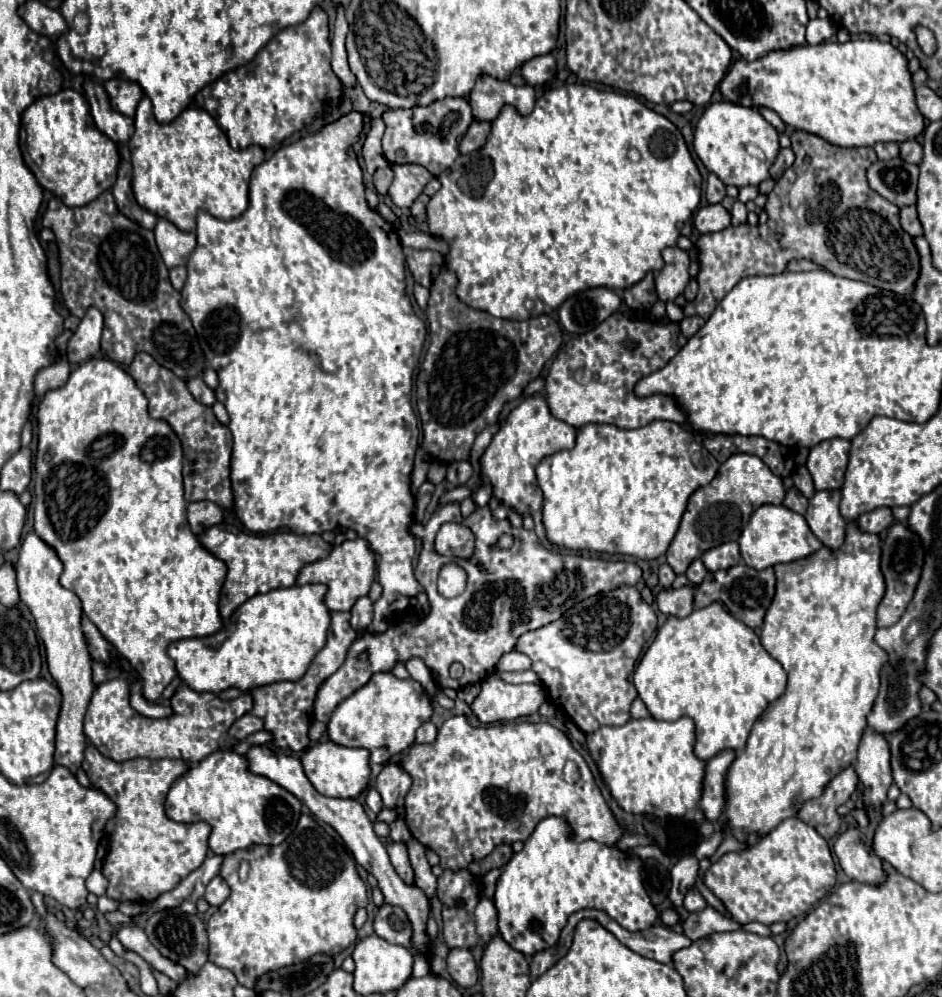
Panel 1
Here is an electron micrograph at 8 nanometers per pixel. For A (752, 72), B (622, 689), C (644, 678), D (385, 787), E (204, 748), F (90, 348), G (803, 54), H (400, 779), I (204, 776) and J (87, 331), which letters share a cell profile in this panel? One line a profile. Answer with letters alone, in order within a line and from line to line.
A G
B
C
D H
E
F J
I

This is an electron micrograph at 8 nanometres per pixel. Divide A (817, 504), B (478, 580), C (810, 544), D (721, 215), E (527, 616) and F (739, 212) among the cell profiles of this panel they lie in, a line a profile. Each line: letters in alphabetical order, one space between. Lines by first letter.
A
B E
C
D
F

